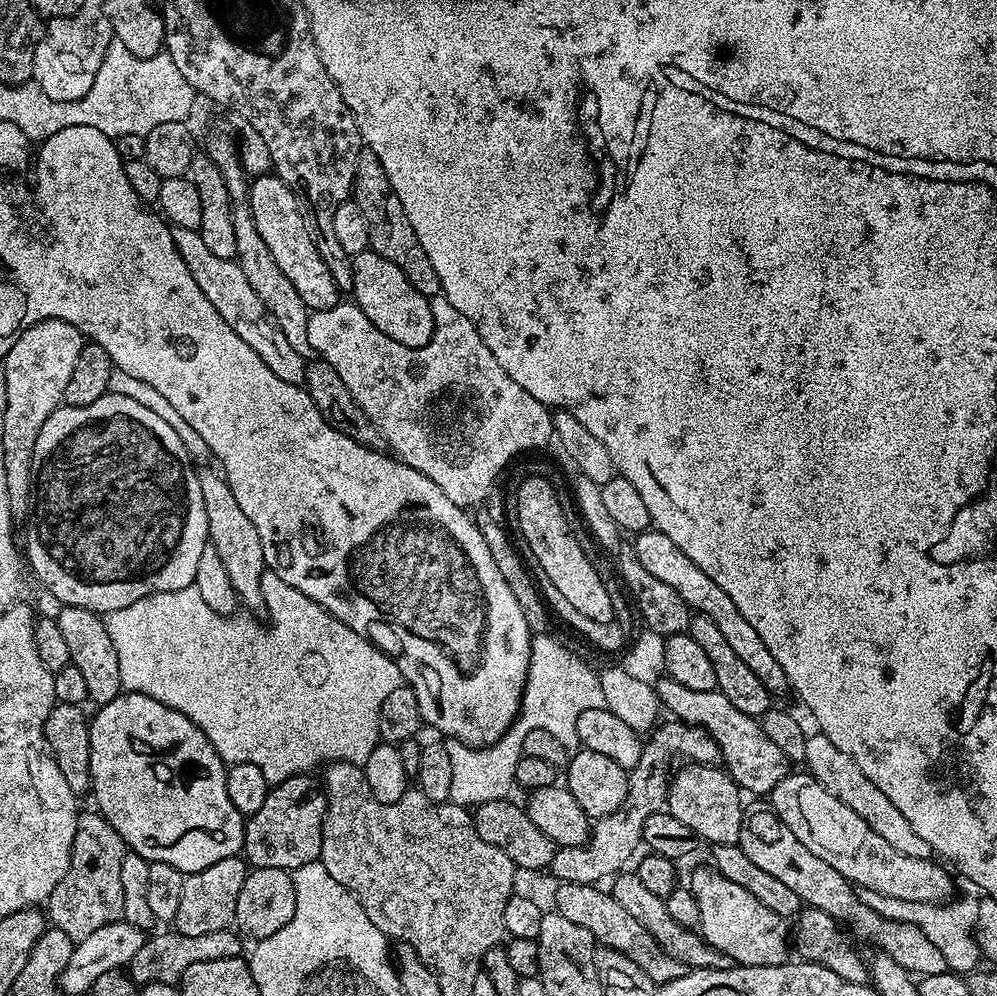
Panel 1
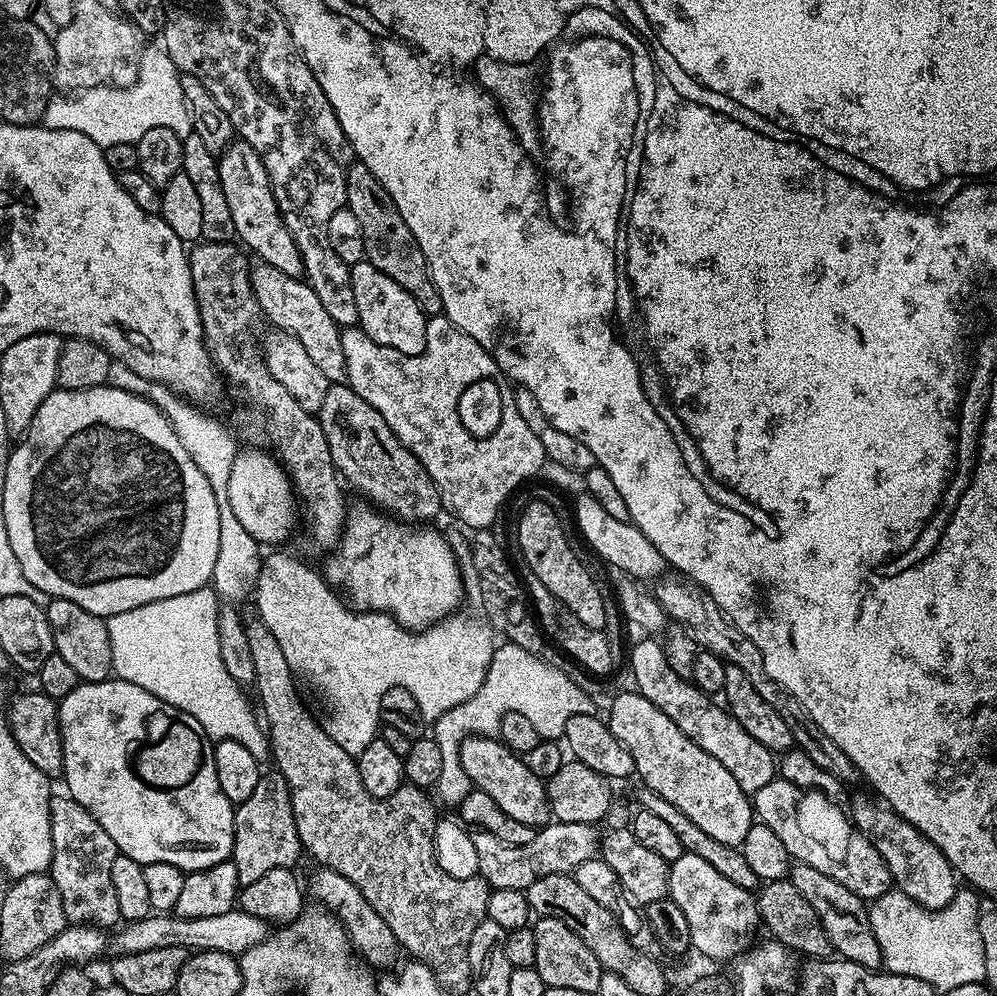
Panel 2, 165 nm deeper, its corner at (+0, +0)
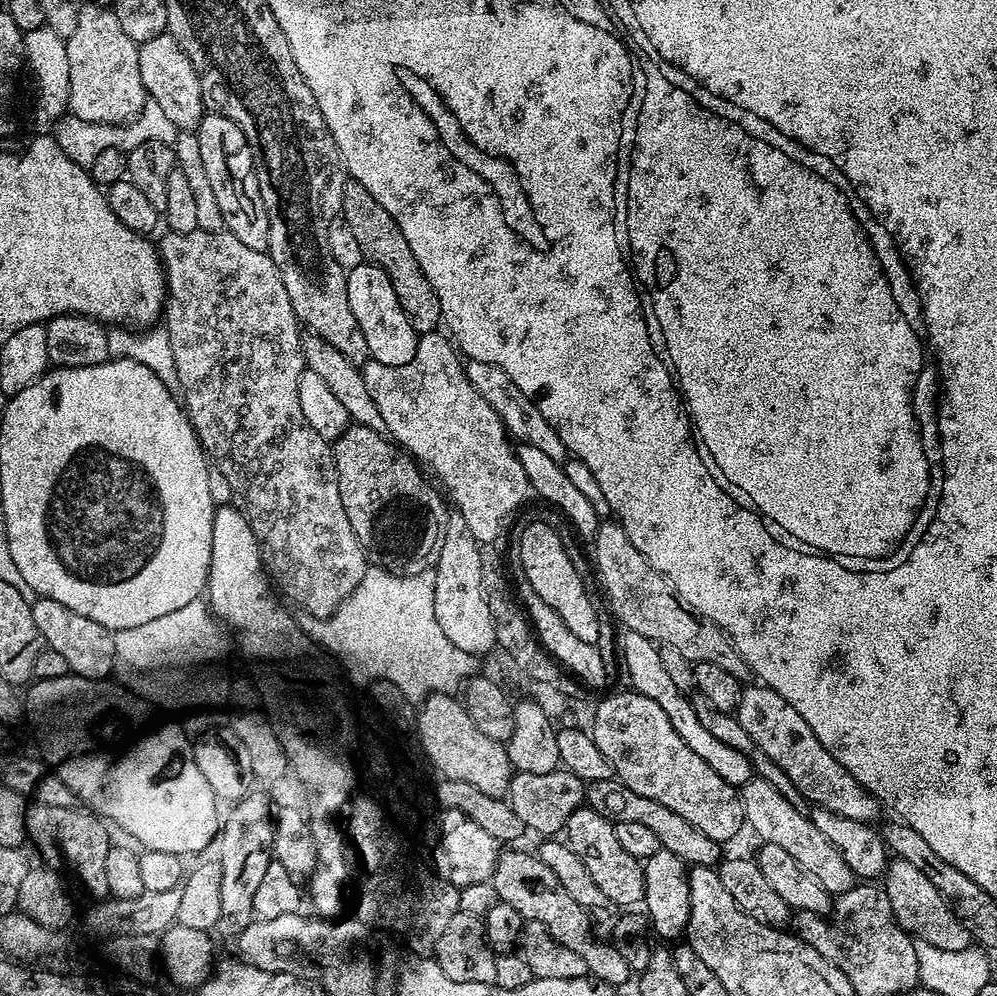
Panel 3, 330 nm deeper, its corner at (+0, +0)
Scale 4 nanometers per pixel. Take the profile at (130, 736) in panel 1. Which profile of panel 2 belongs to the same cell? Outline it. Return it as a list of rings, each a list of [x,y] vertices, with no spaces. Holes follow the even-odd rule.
[[[119,678],[99,680],[93,684],[81,682],[66,698],[58,701],[60,710],[60,733],[62,734],[62,754],[64,755],[64,774],[62,783],[65,784],[67,795],[71,796],[78,806],[82,806],[110,834],[117,853],[126,858],[134,858],[134,862],[146,865],[150,862],[170,862],[170,866],[178,866],[186,874],[206,870],[210,866],[218,866],[218,862],[229,859],[234,842],[234,818],[236,809],[222,794],[222,786],[218,786],[218,769],[214,767],[214,741],[202,730],[198,718],[190,718],[178,706],[170,706],[170,702],[162,702],[150,690],[142,690],[142,686],[134,686],[134,682],[126,682]]]

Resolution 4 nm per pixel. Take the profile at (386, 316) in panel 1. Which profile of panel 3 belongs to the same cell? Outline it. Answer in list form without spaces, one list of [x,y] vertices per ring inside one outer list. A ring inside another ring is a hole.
[[[365,262],[347,269],[346,275],[350,310],[354,310],[354,318],[358,318],[358,326],[366,338],[369,357],[382,362],[382,366],[406,366],[406,362],[410,362],[416,353],[418,334],[406,310],[402,310],[402,302],[398,302],[398,294],[394,294],[394,286],[386,270]]]

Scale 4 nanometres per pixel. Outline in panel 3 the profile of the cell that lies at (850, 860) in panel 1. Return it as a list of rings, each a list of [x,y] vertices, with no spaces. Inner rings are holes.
[[[753,778],[739,785],[740,801],[744,807],[744,818],[749,829],[753,828],[760,840],[765,844],[782,846],[802,870],[806,870],[825,890],[833,894],[839,894],[850,890],[857,883],[858,878],[846,866],[842,854],[822,838],[818,826],[814,826],[811,815],[799,812],[770,782]]]

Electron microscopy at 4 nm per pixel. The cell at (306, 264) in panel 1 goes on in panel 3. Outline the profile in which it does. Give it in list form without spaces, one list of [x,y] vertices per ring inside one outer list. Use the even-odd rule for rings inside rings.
[[[219,110],[205,114],[194,131],[206,174],[210,177],[210,186],[218,197],[225,229],[232,232],[238,242],[243,242],[253,250],[267,252],[270,222],[262,202],[262,190],[258,190],[256,160],[252,156],[252,147],[248,145],[246,134],[242,134],[240,127],[230,122],[230,118],[226,118]]]

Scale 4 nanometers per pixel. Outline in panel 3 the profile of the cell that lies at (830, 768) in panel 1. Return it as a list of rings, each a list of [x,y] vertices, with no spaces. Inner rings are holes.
[[[899,858],[889,859],[882,887],[886,898],[890,898],[890,910],[894,910],[898,926],[909,936],[930,946],[938,946],[938,950],[964,950],[973,943],[972,935],[960,925],[948,899],[938,894],[934,882],[930,882],[930,878],[926,878],[926,874],[922,874],[913,863]]]

